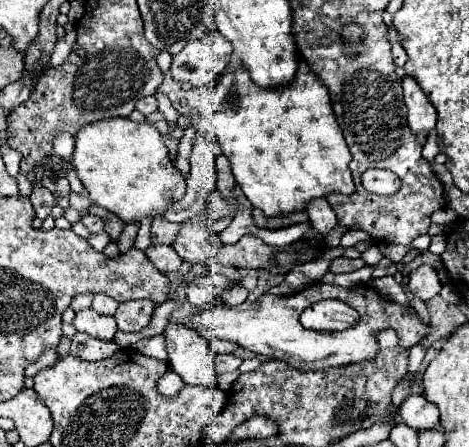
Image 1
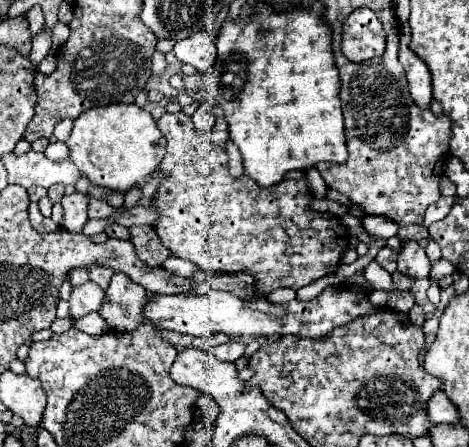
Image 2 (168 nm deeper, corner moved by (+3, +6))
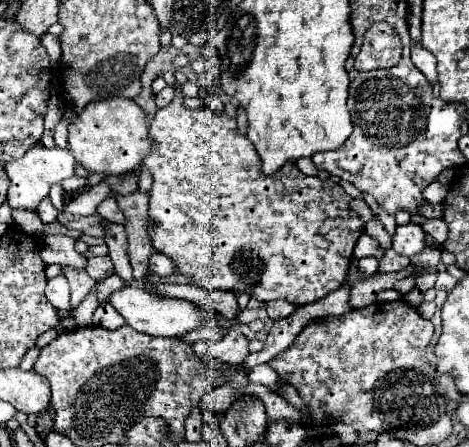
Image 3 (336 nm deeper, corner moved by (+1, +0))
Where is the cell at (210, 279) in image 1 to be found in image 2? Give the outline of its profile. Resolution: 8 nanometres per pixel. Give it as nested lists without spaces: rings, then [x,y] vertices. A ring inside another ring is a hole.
[[[168,257],[168,261],[164,261],[162,265],[168,273],[172,275],[180,275],[180,277],[186,277],[186,279],[192,279],[192,275],[198,271],[196,265],[192,265],[192,261],[186,261],[186,259],[180,259],[180,257]]]

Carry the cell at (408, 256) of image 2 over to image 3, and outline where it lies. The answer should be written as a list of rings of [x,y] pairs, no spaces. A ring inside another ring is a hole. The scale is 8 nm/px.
[[[406,223],[406,225],[398,225],[394,239],[392,239],[392,247],[406,257],[412,257],[416,253],[422,251],[422,247],[426,245],[424,241],[424,231],[420,225],[414,223]]]

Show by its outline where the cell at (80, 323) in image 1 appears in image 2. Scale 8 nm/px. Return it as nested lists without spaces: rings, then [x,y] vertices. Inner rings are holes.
[[[88,281],[88,283],[80,285],[80,287],[72,287],[70,317],[80,319],[80,317],[84,317],[88,313],[94,313],[94,311],[98,313],[102,309],[102,305],[104,305],[104,295],[106,293],[92,281]]]

